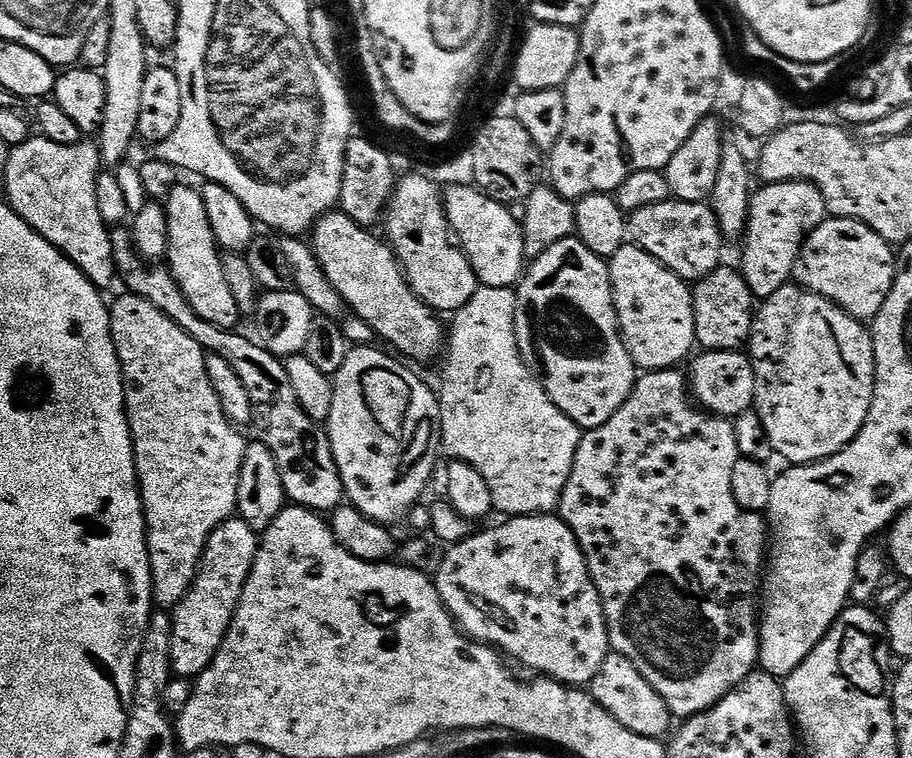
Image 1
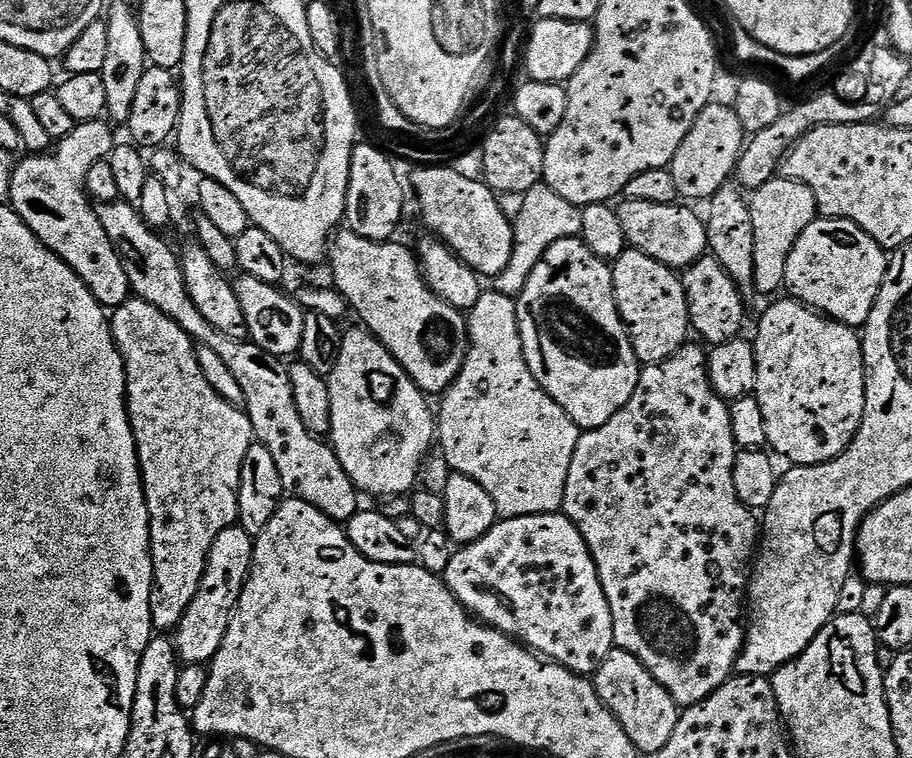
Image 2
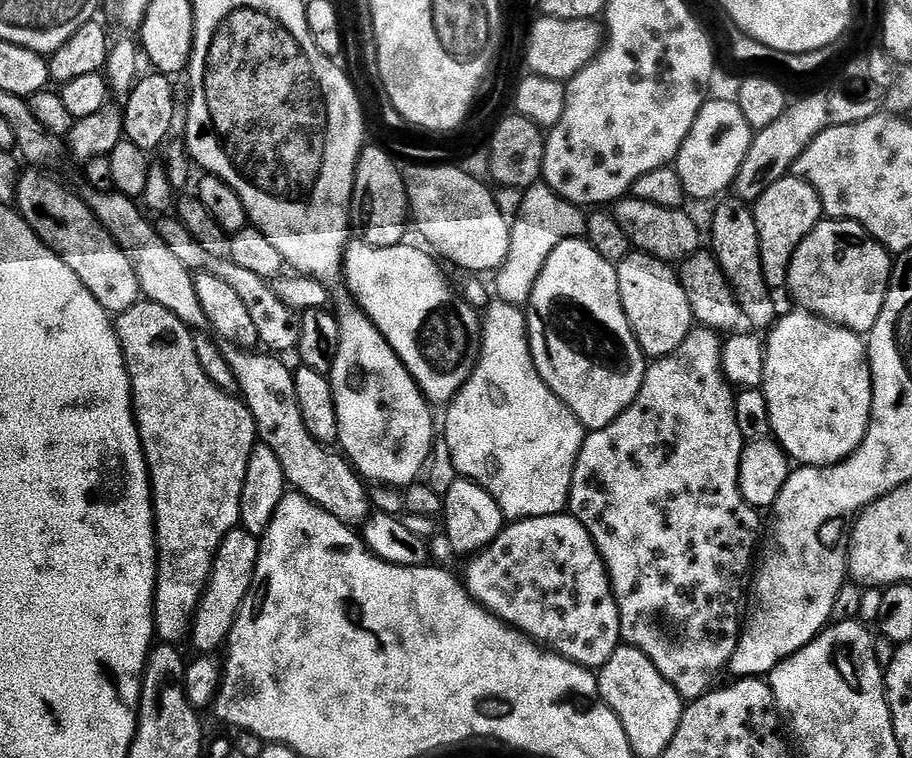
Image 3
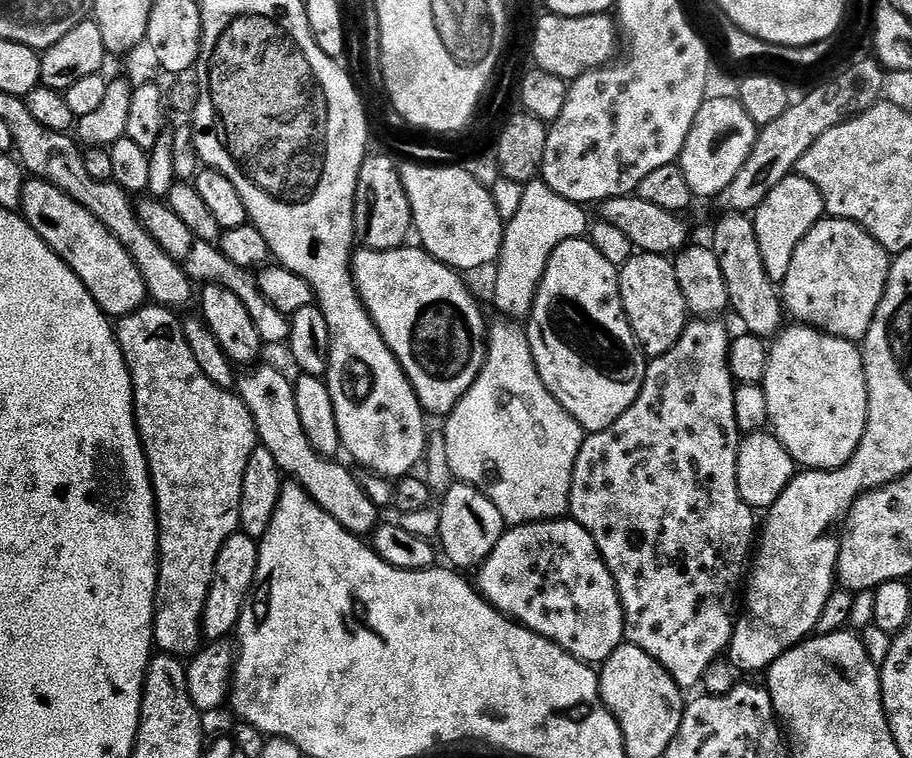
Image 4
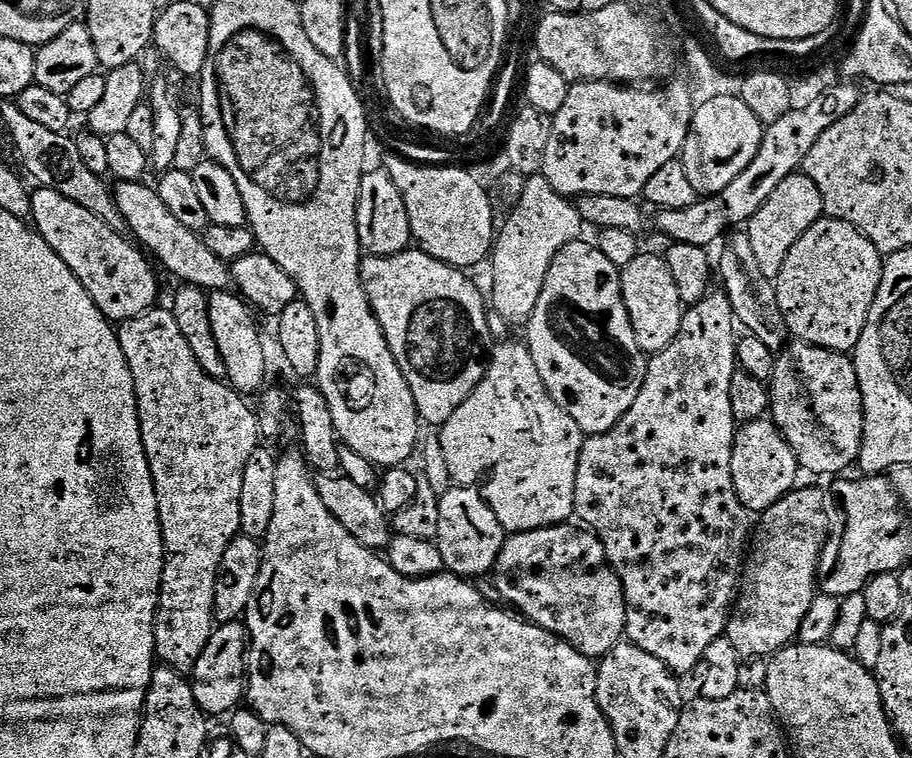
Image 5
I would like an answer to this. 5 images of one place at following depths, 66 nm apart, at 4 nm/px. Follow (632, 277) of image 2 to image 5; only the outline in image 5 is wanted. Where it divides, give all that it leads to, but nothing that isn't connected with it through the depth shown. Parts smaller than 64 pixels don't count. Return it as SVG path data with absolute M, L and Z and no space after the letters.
M638 255L634 262L630 262L630 266L623 268L620 281L622 298L626 302L630 326L634 326L634 338L638 338L638 346L646 354L666 350L666 346L674 342L686 311L686 306L678 294L678 286L674 283L674 274L670 274L667 259L663 255Z

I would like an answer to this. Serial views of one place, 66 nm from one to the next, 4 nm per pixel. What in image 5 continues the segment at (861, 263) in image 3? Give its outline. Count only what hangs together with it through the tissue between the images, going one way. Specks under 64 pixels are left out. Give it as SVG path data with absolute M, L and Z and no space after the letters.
M821 218L817 220L796 245L790 250L780 275L775 277L777 305L781 307L782 318L789 333L797 341L813 344L831 352L851 353L862 338L862 330L868 321L870 306L876 297L876 291L882 278L884 260L880 252L854 226L841 220Z

